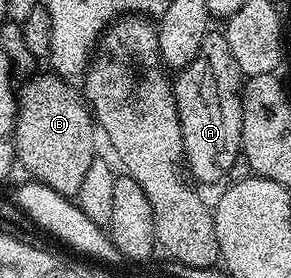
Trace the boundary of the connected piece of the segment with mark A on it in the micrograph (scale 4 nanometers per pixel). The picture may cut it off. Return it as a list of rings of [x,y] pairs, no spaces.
[[[207,32],[200,43],[200,51],[196,51],[196,59],[188,63],[188,67],[177,74],[174,81],[174,98],[180,119],[180,135],[182,136],[182,156],[185,164],[190,164],[194,177],[198,181],[218,181],[227,176],[229,168],[242,151],[242,86],[244,78],[236,67],[236,59],[232,59],[232,51],[228,48],[225,32]]]

